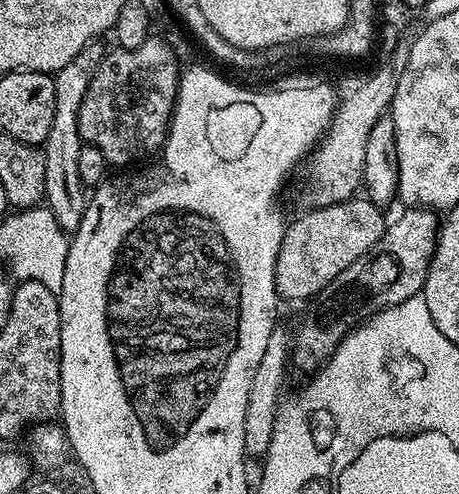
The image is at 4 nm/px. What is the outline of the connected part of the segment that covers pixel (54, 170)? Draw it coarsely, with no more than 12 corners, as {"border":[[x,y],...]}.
{"border":[[99,62],[57,70],[44,200],[70,235],[87,204],[79,107]]}

